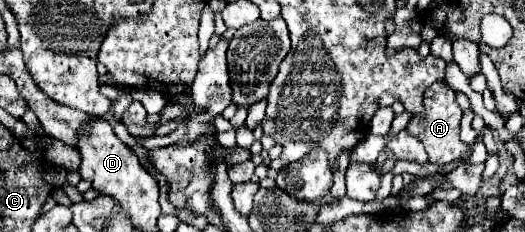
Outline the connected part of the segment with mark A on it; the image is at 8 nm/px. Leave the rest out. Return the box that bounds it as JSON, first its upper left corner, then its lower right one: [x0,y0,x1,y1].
[406,80,470,166]

